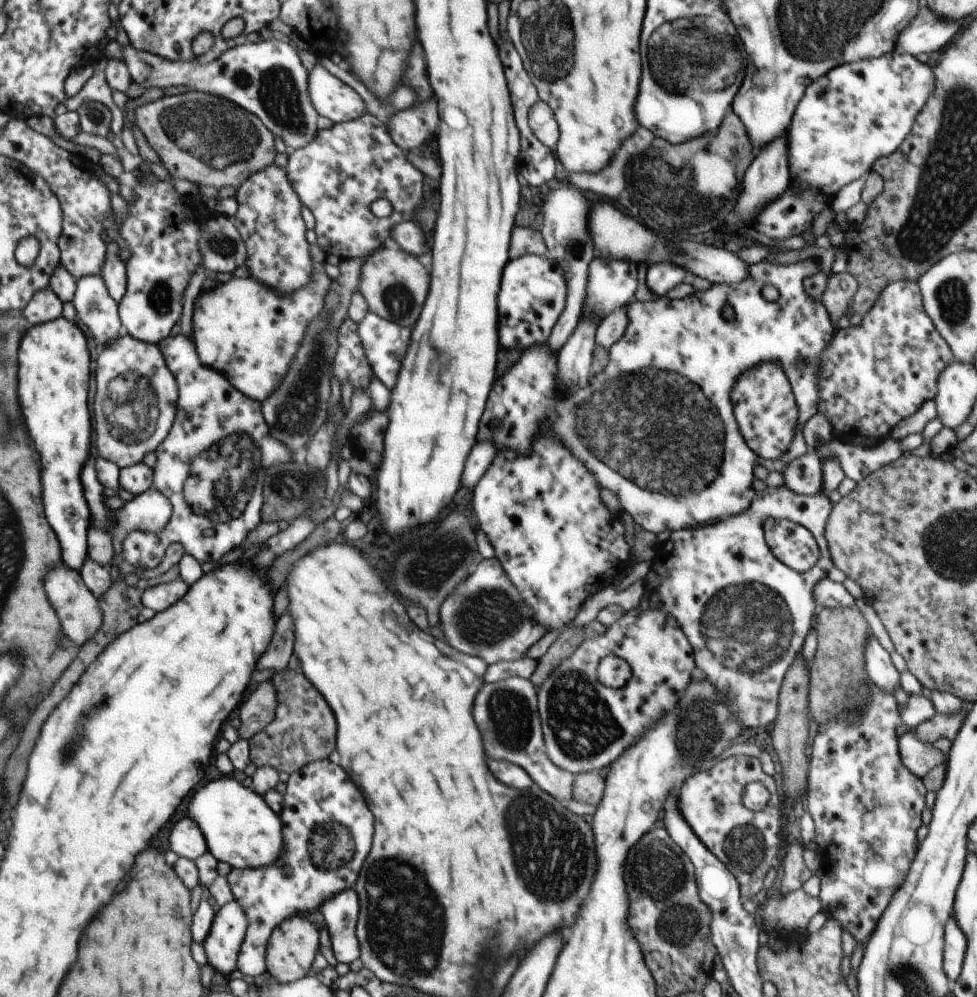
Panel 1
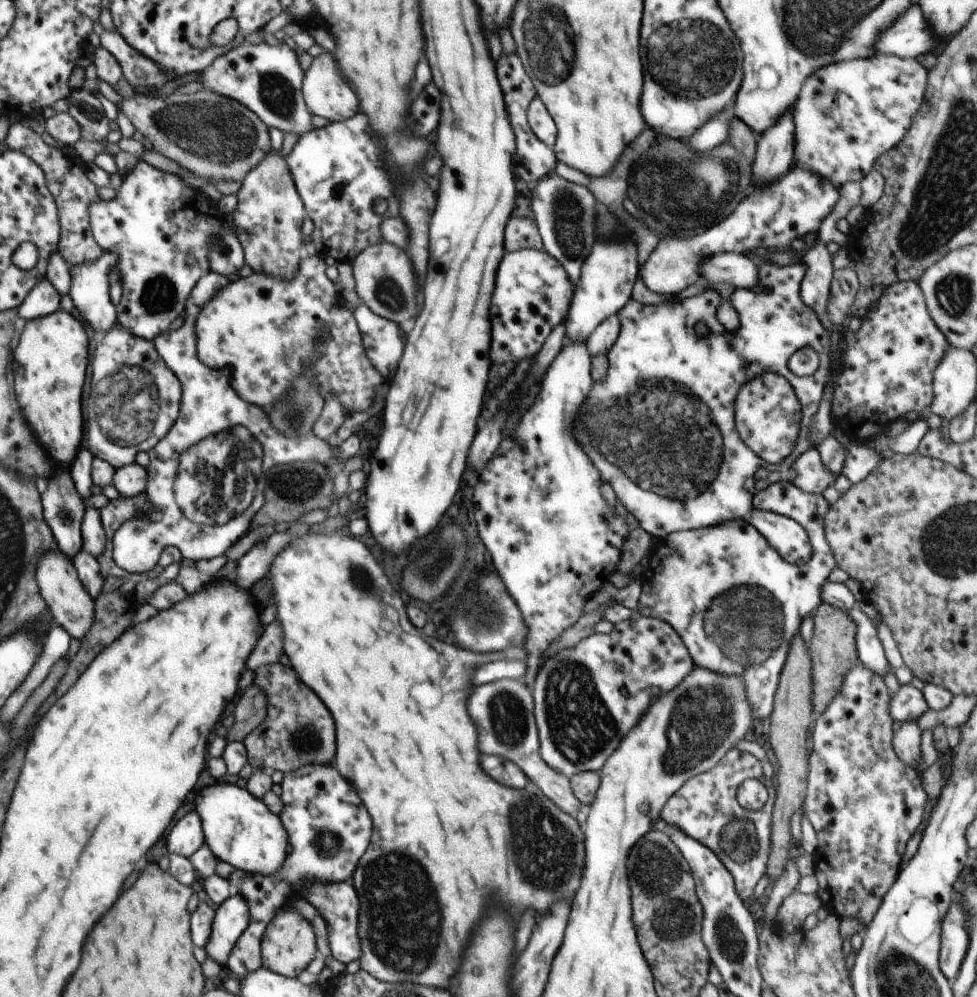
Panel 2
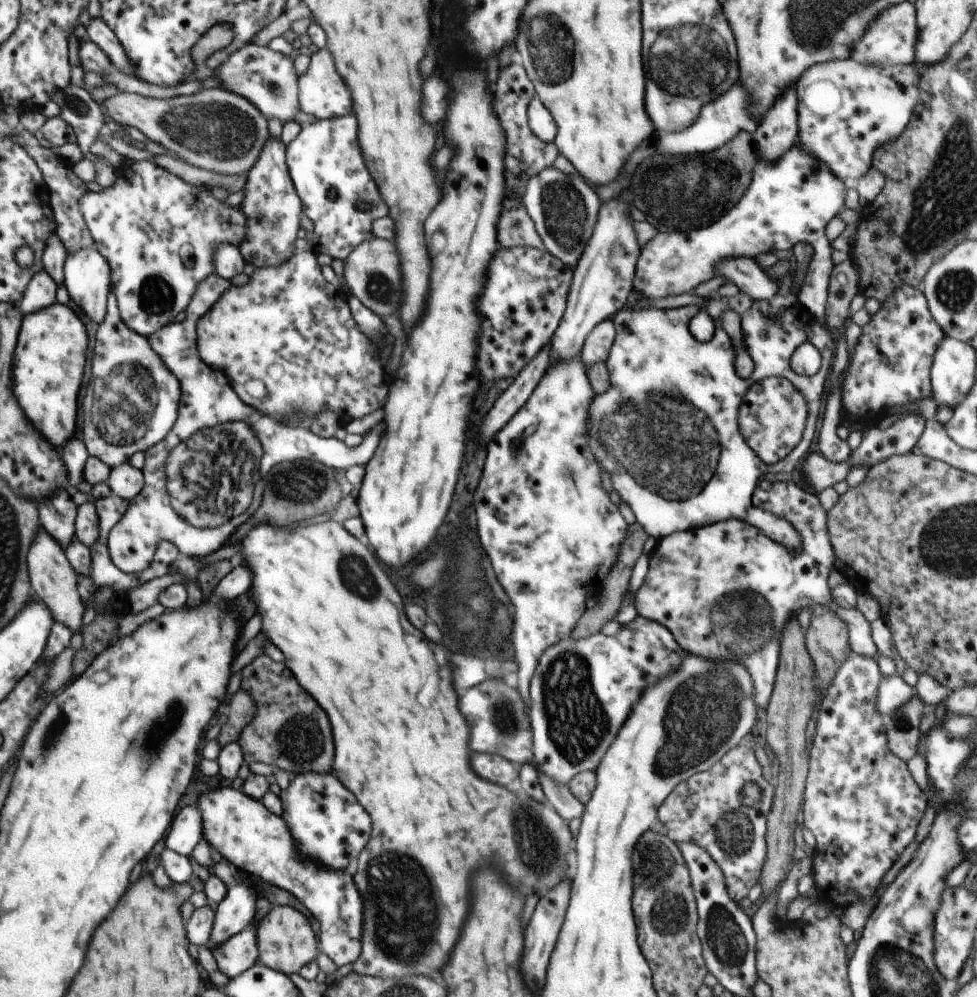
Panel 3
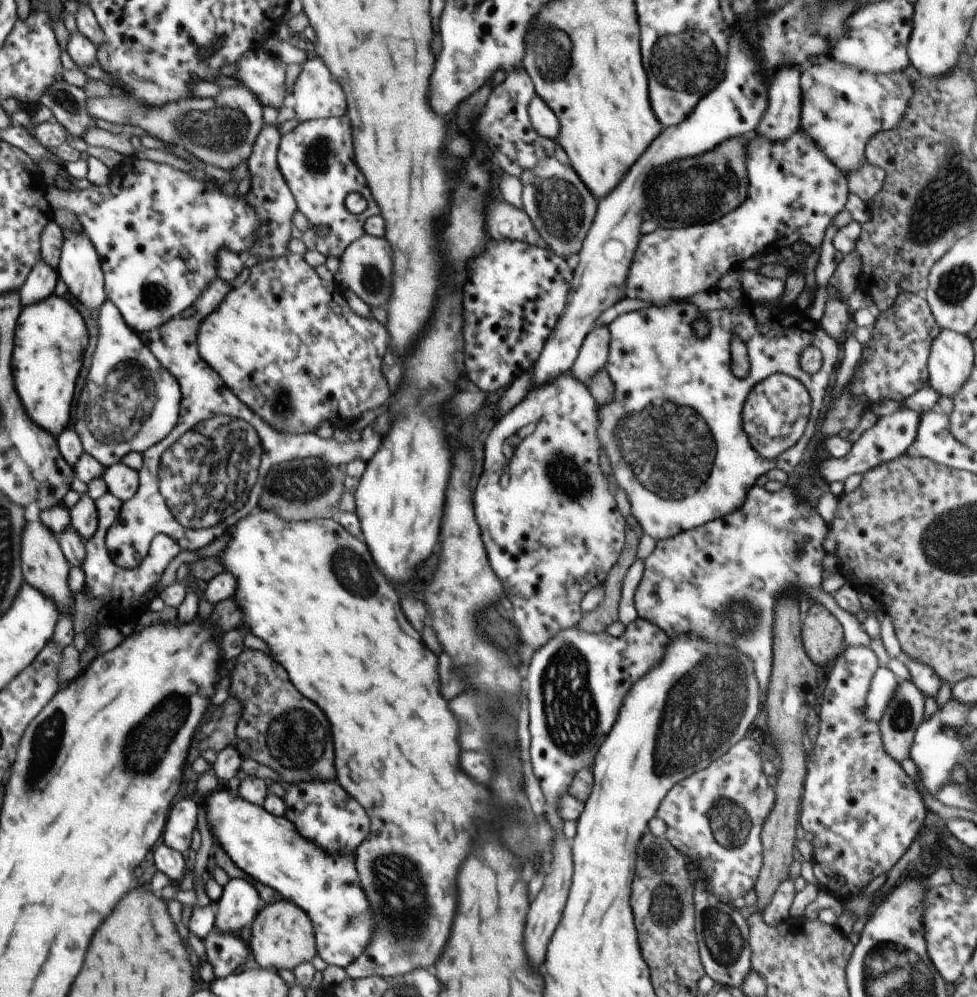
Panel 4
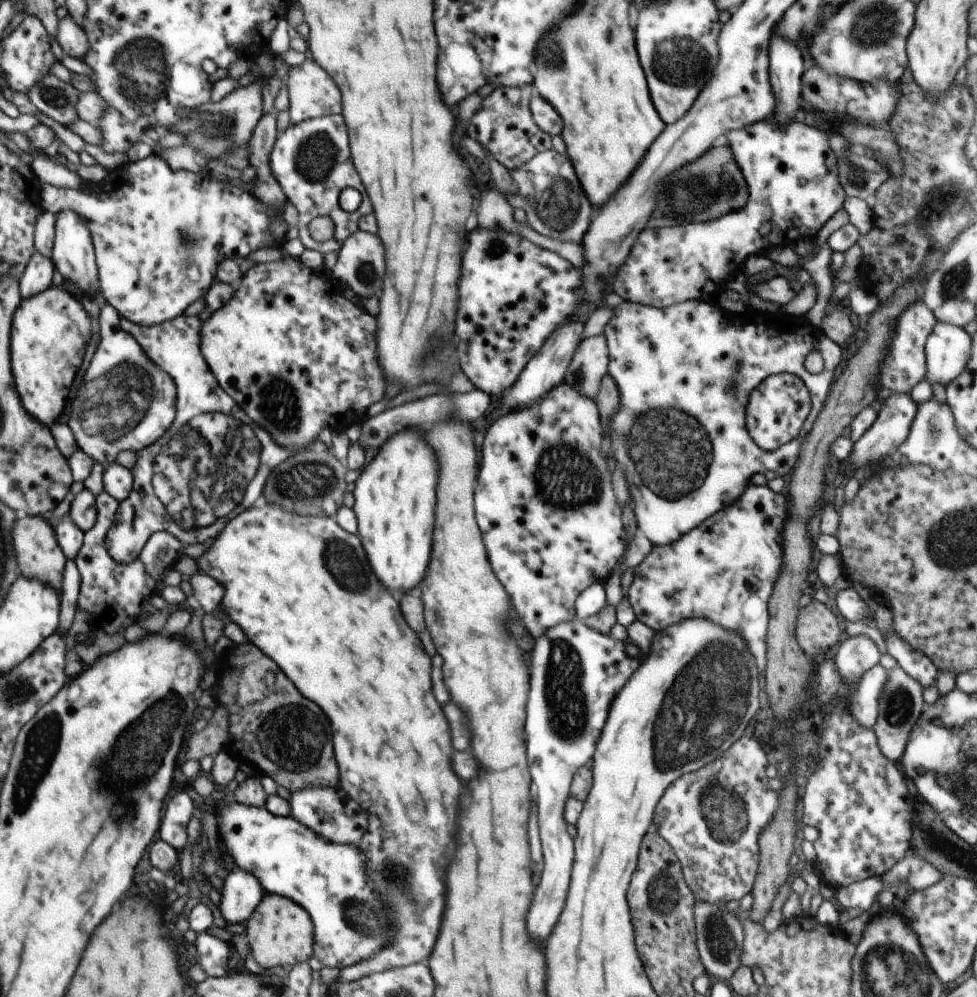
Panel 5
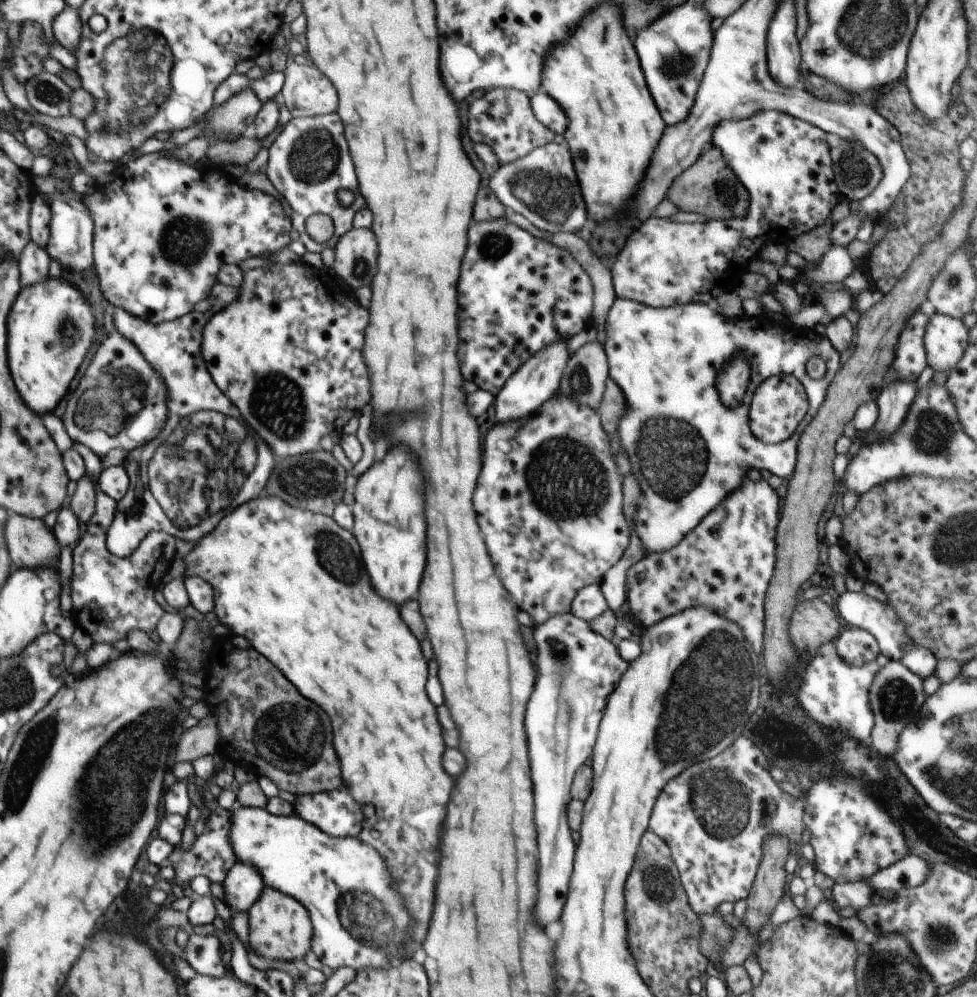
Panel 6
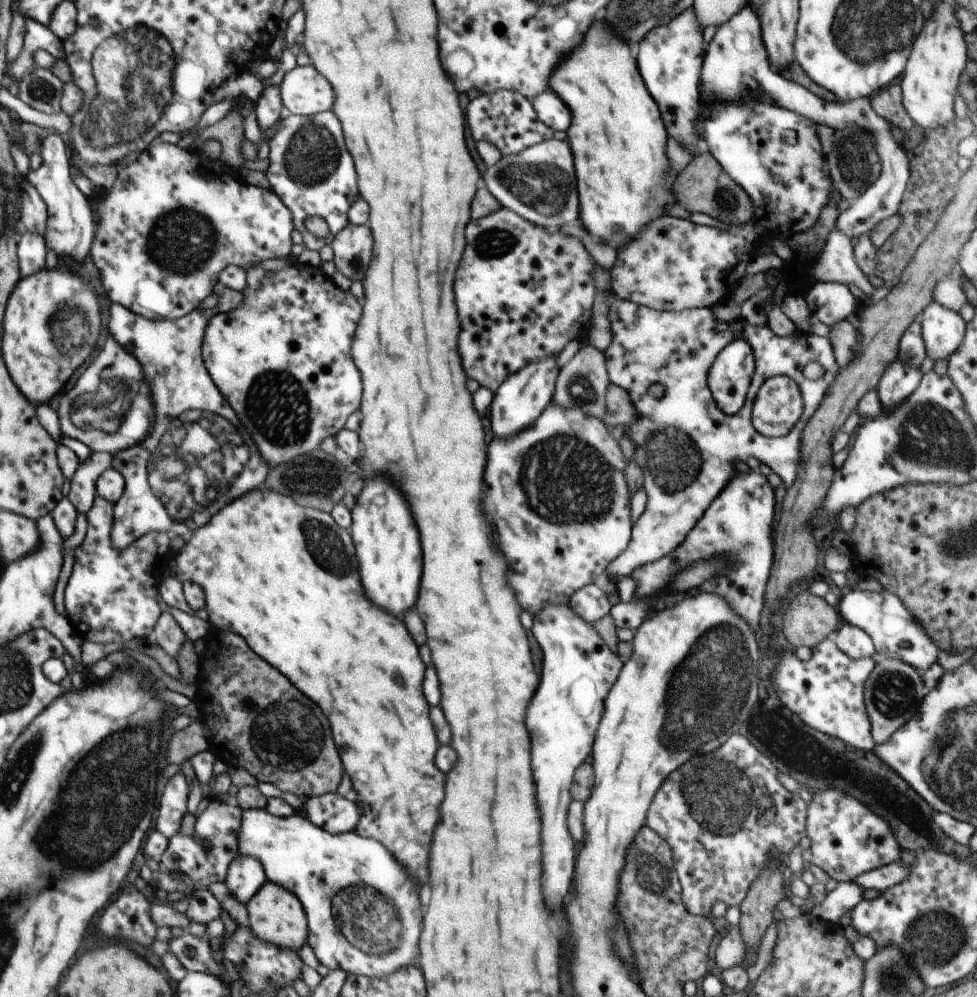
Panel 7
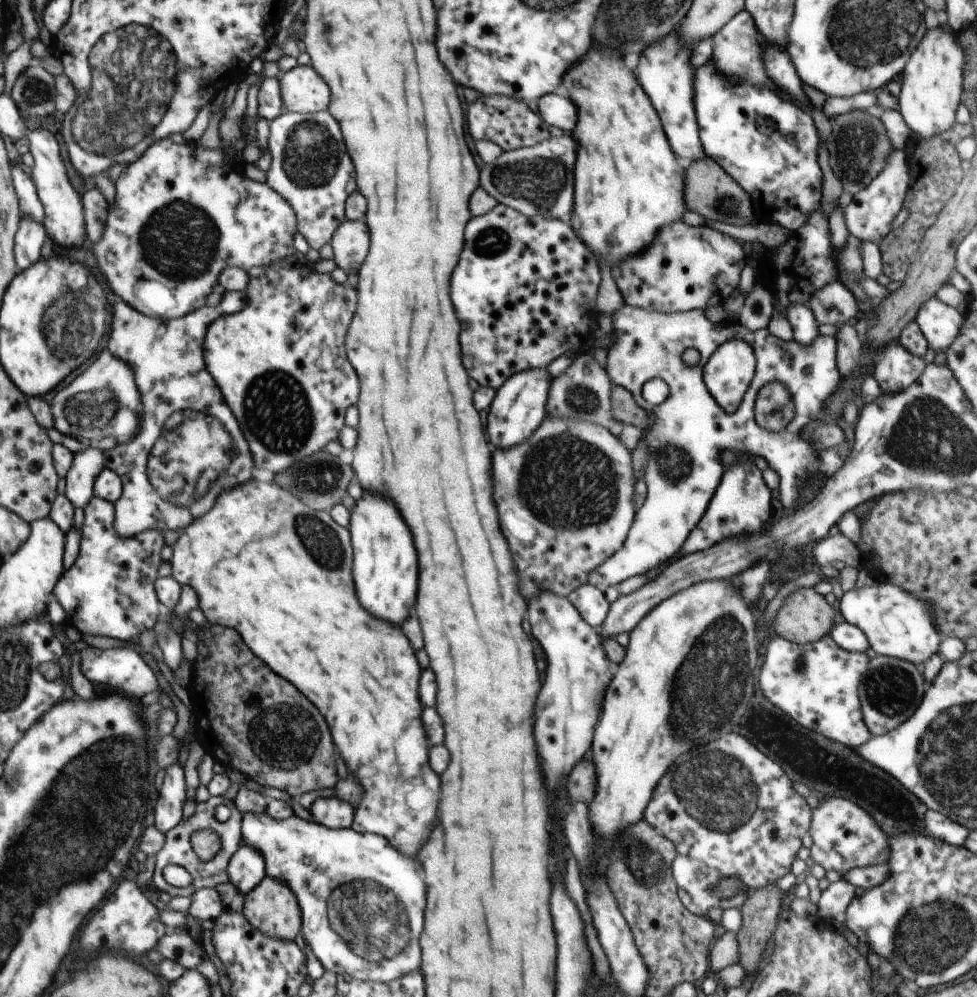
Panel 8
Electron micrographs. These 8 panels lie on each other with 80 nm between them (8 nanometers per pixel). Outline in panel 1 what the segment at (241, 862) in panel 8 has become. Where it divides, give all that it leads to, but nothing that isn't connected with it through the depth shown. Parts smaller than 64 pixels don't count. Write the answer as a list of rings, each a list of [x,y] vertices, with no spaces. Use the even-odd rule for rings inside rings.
[[[235,900],[225,904],[215,914],[211,932],[202,944],[207,964],[212,966],[215,972],[220,972],[227,978],[236,975],[237,958],[246,931],[246,915]]]

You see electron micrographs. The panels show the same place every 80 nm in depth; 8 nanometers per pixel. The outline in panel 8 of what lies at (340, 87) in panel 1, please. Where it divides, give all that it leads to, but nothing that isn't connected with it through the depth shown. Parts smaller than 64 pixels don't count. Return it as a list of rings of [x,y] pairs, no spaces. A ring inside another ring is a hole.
[[[297,65],[278,79],[285,111],[315,113],[328,110],[330,87],[312,65]]]

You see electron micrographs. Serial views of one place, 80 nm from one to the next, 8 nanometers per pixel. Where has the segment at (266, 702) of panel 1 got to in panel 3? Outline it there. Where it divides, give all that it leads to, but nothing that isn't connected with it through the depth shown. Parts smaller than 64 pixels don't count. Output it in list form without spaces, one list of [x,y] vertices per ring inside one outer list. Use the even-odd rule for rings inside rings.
[[[240,689],[228,699],[228,721],[223,724],[220,735],[216,739],[221,748],[230,743],[238,743],[241,732],[257,715],[257,704],[254,697],[244,689]]]

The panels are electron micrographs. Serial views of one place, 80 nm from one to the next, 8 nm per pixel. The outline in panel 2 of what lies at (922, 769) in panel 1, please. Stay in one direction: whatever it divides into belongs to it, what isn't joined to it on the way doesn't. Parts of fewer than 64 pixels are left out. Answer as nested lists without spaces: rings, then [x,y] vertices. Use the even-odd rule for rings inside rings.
[[[918,722],[900,723],[894,728],[894,752],[902,762],[914,768],[922,760],[921,732]]]

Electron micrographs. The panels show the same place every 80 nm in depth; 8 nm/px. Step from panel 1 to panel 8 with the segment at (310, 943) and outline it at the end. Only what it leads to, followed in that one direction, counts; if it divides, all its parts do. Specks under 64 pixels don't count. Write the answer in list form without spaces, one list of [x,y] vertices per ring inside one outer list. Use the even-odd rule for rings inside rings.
[[[270,876],[264,877],[258,886],[244,896],[242,914],[255,929],[263,932],[267,937],[281,941],[296,940],[302,928],[302,913],[296,895],[287,884]]]

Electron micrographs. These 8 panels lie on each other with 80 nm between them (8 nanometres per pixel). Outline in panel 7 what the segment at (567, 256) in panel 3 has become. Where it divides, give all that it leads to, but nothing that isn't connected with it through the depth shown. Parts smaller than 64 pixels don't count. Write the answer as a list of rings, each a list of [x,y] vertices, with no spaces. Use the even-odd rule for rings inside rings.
[[[552,138],[515,155],[502,155],[495,165],[487,168],[482,178],[502,208],[518,213],[534,225],[558,231],[563,224],[580,221],[575,166],[567,140]]]

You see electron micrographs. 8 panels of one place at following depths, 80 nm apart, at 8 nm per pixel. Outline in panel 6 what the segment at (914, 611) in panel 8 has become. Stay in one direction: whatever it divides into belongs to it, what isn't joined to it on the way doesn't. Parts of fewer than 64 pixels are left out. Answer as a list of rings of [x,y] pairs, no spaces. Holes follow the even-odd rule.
[[[843,592],[837,599],[838,614],[846,620],[848,626],[858,627],[873,634],[879,644],[879,650],[890,661],[901,662],[908,670],[917,674],[922,680],[936,672],[937,658],[931,650],[917,645],[906,632],[903,622],[896,614],[894,606],[882,603],[863,592]]]

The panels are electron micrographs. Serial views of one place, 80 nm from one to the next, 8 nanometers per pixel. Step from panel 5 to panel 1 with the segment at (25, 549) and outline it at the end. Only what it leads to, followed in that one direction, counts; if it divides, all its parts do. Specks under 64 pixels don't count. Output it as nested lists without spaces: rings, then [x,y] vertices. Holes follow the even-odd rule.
[[[60,564],[52,570],[52,576],[48,576],[48,598],[57,612],[63,627],[63,635],[76,646],[81,647],[89,641],[99,630],[103,623],[103,612],[99,600],[90,592],[84,584],[80,573],[71,571],[64,564]]]

